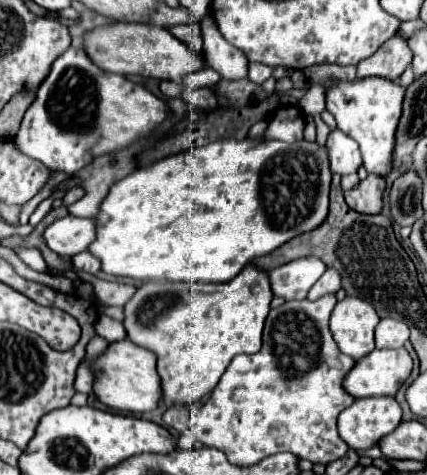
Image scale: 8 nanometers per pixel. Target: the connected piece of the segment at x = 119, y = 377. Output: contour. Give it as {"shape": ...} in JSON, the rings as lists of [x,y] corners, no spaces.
{"shape":[[[129,339],[109,343],[109,347],[91,361],[93,393],[103,405],[111,409],[129,411],[129,413],[153,411],[161,401],[161,383],[155,365],[157,359],[153,357],[153,353],[131,343]]]}

